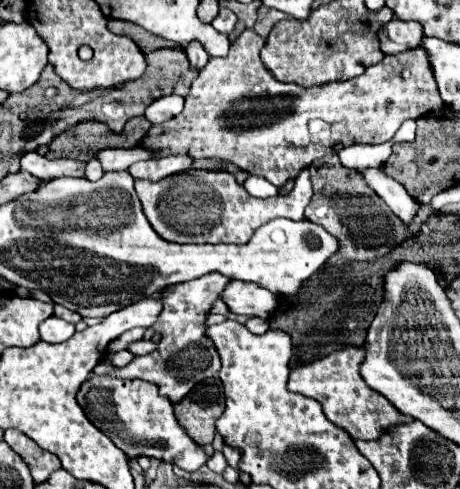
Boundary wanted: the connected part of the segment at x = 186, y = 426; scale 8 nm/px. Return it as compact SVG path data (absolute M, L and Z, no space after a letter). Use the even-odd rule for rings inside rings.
M202 383L174 405L176 421L198 445L208 445L214 439L216 419L224 413L222 393L220 383Z

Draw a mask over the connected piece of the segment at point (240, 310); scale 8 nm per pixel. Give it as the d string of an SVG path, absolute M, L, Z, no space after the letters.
M230 281L222 293L222 299L230 311L238 315L270 319L278 307L276 295L260 285L248 285L246 281Z

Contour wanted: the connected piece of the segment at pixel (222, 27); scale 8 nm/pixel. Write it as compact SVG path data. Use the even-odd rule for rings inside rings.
M222 7L220 9L220 15L212 21L212 27L214 29L218 29L220 33L226 33L226 35L230 35L232 31L234 31L234 27L236 27L236 15L230 11L230 9L226 9L226 7Z

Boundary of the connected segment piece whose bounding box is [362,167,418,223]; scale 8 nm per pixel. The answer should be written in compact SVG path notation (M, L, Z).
M380 167L376 169L364 169L362 171L362 179L366 181L366 185L386 201L386 205L404 221L410 223L412 217L416 215L418 203L406 193L404 185L400 185L398 181L394 181L392 177L388 177Z

